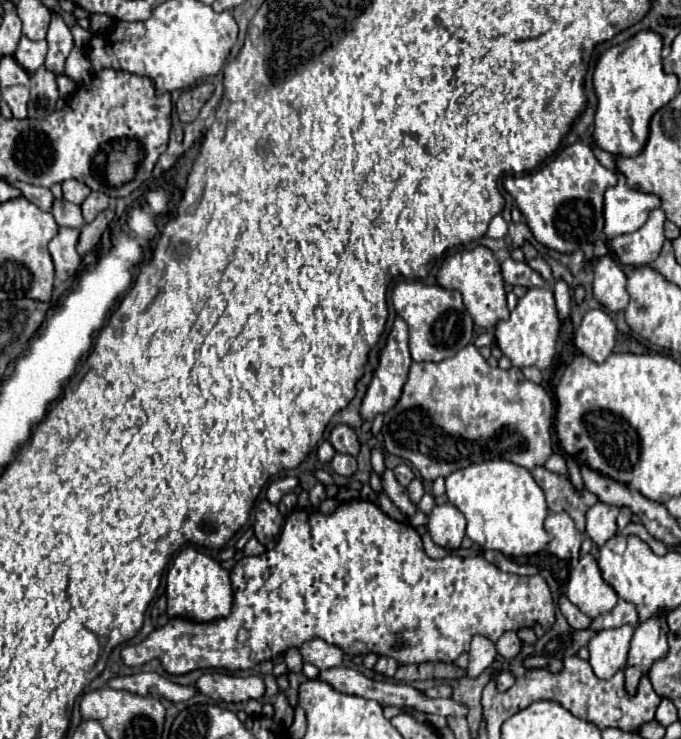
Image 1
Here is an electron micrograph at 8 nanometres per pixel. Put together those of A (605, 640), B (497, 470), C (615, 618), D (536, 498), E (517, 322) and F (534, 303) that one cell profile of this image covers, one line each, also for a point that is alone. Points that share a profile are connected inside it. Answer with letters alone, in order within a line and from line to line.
A
B D
C
E F

